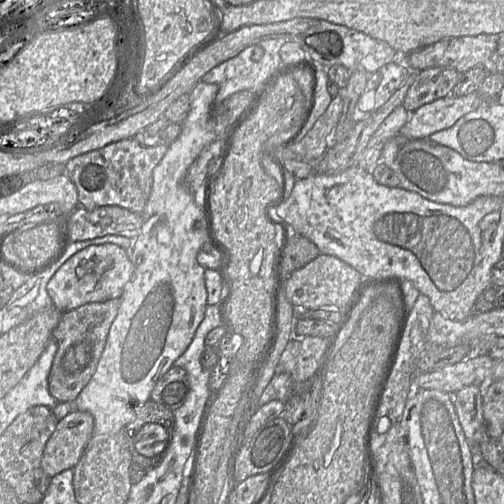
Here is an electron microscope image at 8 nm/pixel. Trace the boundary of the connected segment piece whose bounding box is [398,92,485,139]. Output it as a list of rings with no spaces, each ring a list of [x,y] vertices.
[[[477,92],[460,97],[449,94],[413,111],[398,134],[408,139],[428,139],[432,133],[450,128],[483,103],[485,101]]]

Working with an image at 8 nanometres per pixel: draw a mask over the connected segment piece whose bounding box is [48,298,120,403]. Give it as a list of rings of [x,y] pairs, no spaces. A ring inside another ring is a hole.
[[[120,298],[84,304],[63,312],[52,337],[57,343],[48,376],[49,393],[59,402],[74,402],[94,375],[103,353],[110,327],[117,316]]]

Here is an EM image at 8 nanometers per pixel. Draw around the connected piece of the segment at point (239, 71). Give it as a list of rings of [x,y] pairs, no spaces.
[[[267,39],[261,41],[258,45],[263,48],[264,54],[258,61],[252,60],[252,54],[256,49],[256,45],[248,46],[237,56],[212,68],[202,77],[201,81],[218,85],[219,91],[215,97],[215,103],[221,103],[238,91],[255,92],[283,64],[280,57],[280,49],[285,43],[285,39]]]

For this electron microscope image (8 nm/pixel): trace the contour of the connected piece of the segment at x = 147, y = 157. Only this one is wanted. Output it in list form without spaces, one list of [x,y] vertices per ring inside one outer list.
[[[134,138],[124,139],[81,154],[66,163],[66,175],[78,191],[79,206],[93,211],[101,206],[120,206],[142,213],[152,189],[153,170],[170,145],[146,147]]]

